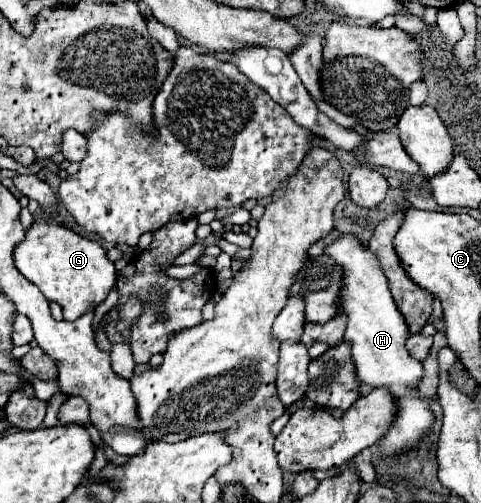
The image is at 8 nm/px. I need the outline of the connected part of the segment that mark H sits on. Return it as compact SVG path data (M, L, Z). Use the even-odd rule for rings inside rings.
M341 233L323 251L341 267L343 285L339 291L337 309L347 317L343 339L351 343L351 359L355 365L357 381L369 387L385 387L393 395L397 405L395 419L381 439L379 451L387 457L399 455L403 449L413 449L415 445L419 445L433 427L435 413L431 411L431 405L437 401L437 397L423 397L419 393L423 365L413 359L405 347L411 333L391 297L387 277L383 275L383 269L379 269L379 257L371 253L369 247L353 233Z

